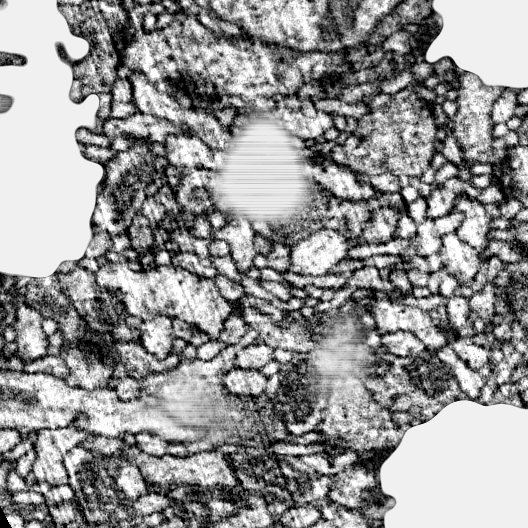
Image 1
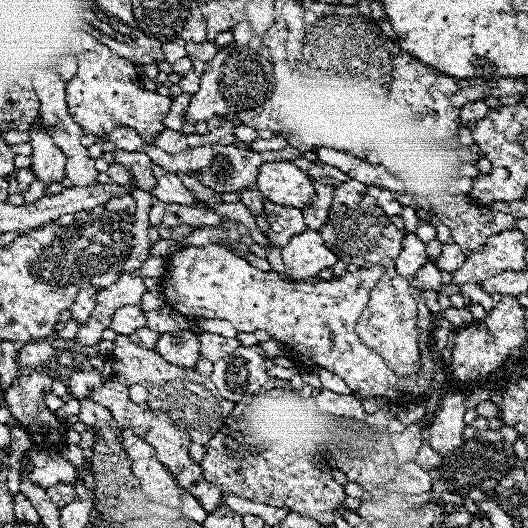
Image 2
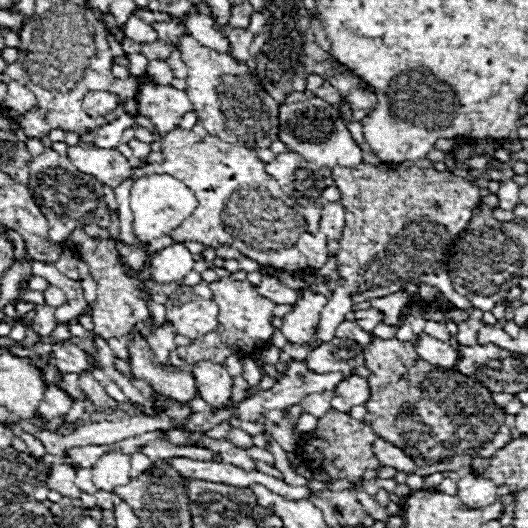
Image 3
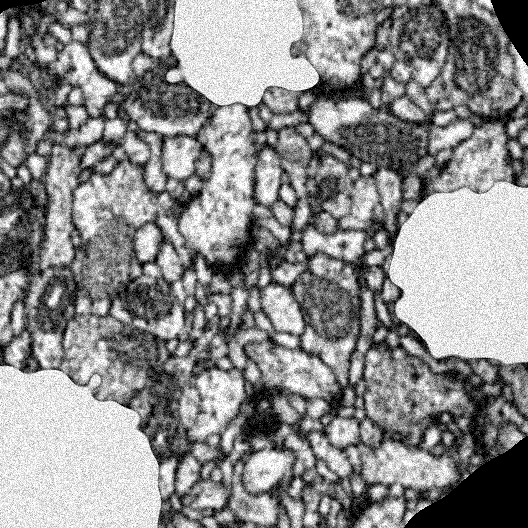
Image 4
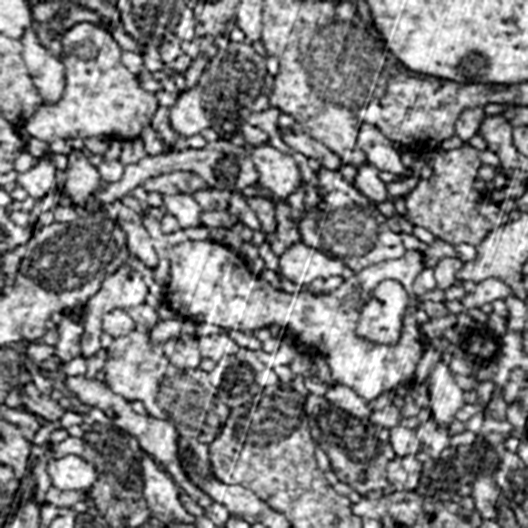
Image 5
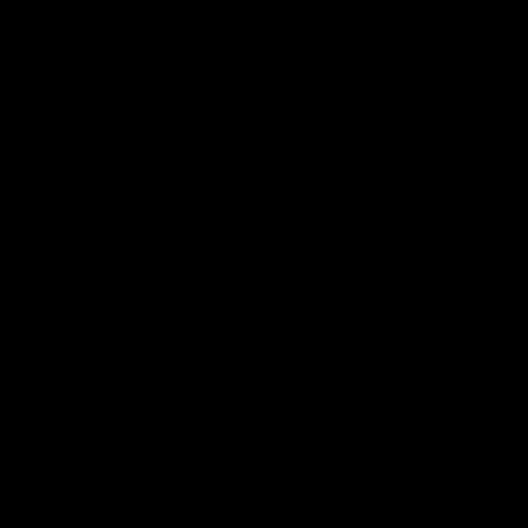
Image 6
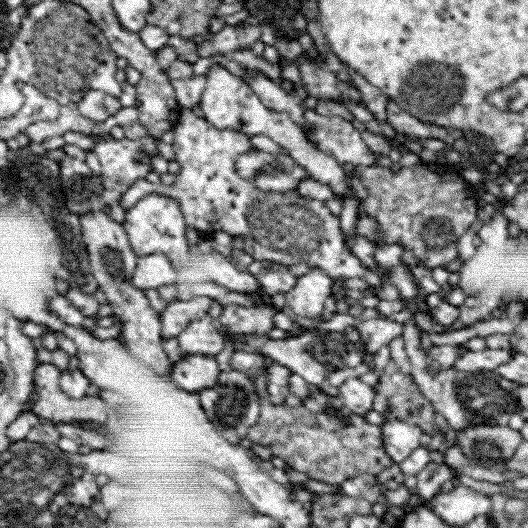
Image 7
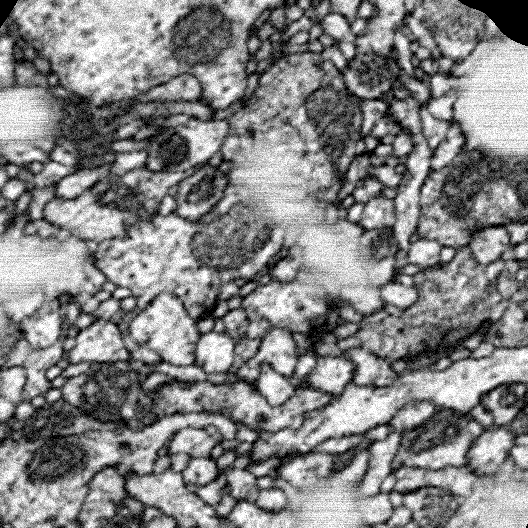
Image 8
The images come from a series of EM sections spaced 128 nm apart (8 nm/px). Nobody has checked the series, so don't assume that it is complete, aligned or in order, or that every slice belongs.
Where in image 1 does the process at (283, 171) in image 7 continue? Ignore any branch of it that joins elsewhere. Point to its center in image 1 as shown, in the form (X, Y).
(197, 191)

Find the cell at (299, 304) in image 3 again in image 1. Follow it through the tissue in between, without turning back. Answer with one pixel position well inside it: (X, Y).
(315, 256)

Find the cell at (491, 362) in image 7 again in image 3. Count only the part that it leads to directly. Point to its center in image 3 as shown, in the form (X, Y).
(444, 355)

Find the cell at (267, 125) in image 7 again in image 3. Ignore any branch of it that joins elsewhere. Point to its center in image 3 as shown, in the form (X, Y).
(226, 96)

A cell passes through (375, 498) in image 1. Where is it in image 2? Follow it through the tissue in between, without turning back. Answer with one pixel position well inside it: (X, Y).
(225, 523)

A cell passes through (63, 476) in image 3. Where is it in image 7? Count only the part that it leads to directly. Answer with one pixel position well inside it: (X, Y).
(84, 493)

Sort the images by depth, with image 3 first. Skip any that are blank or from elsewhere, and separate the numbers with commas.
3, 8, 7, 1, 4, 5, 2

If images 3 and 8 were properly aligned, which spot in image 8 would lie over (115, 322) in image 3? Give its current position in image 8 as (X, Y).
(238, 422)

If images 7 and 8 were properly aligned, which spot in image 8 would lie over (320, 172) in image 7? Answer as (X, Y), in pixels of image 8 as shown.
(214, 169)

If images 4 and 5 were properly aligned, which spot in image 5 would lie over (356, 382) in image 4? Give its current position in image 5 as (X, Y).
(412, 244)

